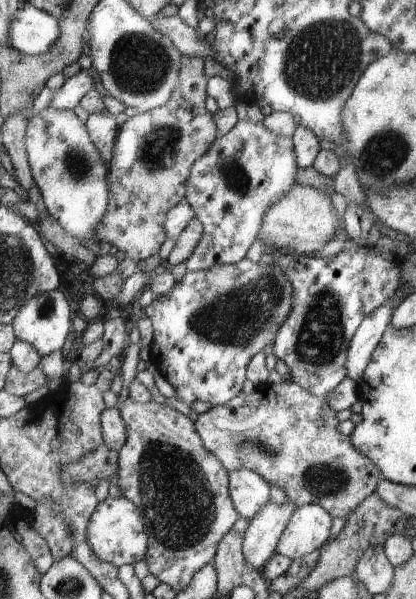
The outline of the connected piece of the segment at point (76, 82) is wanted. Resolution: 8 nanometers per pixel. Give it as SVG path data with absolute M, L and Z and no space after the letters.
M81 69L71 78L67 78L64 84L57 90L53 90L53 98L50 106L71 110L79 105L82 98L91 91L97 82L98 74L95 70Z

